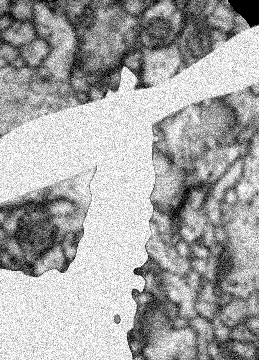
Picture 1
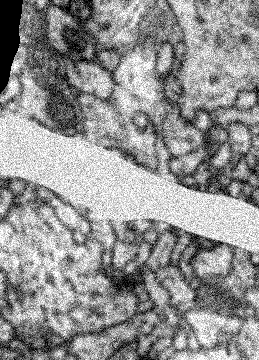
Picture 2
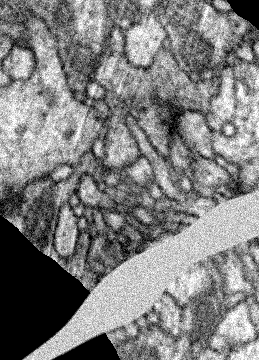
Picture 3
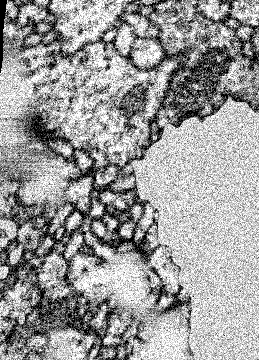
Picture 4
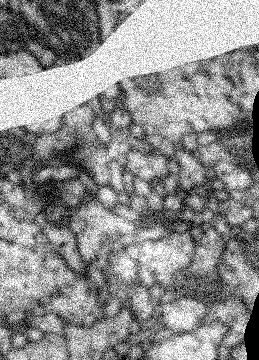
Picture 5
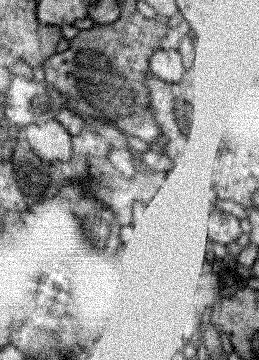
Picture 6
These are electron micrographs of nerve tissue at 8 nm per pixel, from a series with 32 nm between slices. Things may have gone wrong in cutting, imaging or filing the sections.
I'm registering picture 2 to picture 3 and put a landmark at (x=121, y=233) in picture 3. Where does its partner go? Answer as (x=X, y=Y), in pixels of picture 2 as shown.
(x=244, y=185)

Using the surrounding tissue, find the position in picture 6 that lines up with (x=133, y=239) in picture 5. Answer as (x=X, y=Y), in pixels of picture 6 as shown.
(x=214, y=304)

